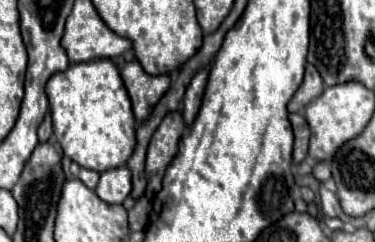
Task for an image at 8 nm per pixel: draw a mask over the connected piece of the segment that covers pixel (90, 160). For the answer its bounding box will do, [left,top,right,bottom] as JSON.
[46,59,136,173]

